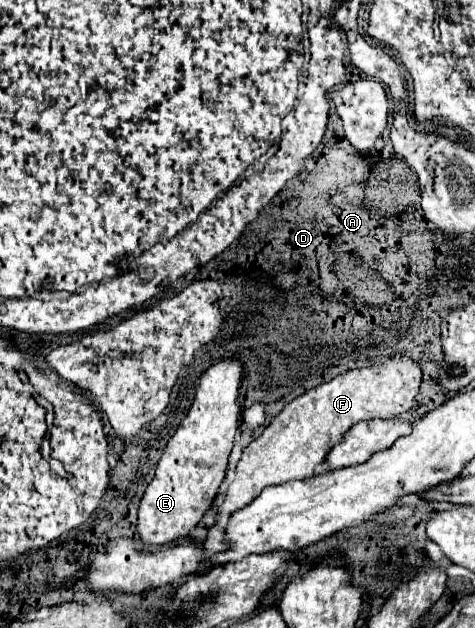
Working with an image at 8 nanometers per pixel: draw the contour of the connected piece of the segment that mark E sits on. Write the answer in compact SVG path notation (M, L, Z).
M223 360L201 376L195 400L177 432L167 442L155 478L147 486L139 506L137 534L145 546L167 546L187 538L213 504L225 478L227 458L239 428L239 386L241 364L237 360Z

